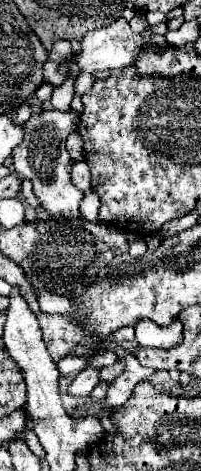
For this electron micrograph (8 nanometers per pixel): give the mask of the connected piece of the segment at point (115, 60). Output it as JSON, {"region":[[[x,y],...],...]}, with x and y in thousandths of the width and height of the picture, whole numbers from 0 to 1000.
{"region":[[[617,36],[577,40],[567,49],[547,49],[537,57],[507,57],[507,62],[478,62],[478,66],[438,66],[398,91],[398,108],[388,113],[358,113],[348,130],[308,134],[299,138],[299,155],[328,155],[328,163],[348,163],[348,138],[378,134],[398,142],[398,151],[438,151],[438,155],[468,155],[468,151],[517,151],[517,146],[607,146],[607,142],[637,142],[667,134],[677,125],[677,113],[697,113],[697,104],[716,104],[716,87],[697,74],[657,70],[637,45]]]}

